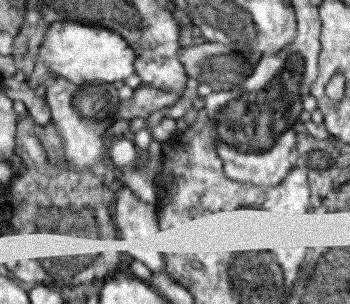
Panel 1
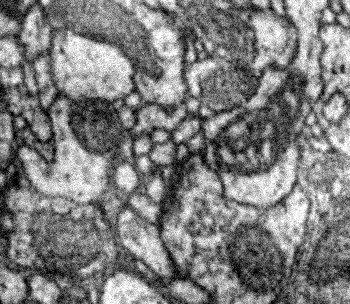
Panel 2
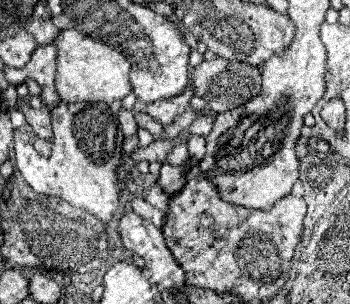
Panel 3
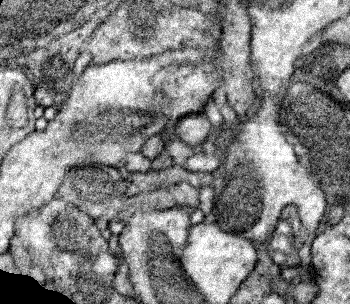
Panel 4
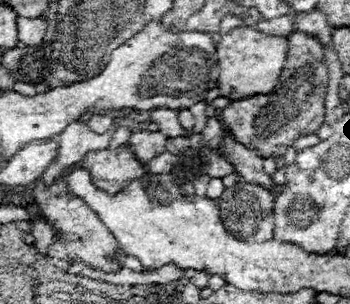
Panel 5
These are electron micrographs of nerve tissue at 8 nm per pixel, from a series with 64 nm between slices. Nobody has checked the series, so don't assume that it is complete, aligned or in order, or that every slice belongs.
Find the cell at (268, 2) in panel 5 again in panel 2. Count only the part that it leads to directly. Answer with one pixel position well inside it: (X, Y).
(9, 54)

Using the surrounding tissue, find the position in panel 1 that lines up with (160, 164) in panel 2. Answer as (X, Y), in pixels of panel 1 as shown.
(159, 139)

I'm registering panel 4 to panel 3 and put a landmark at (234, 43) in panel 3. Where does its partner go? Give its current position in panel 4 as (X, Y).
(75, 225)

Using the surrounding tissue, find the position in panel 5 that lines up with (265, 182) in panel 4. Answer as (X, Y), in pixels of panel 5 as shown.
(158, 59)

